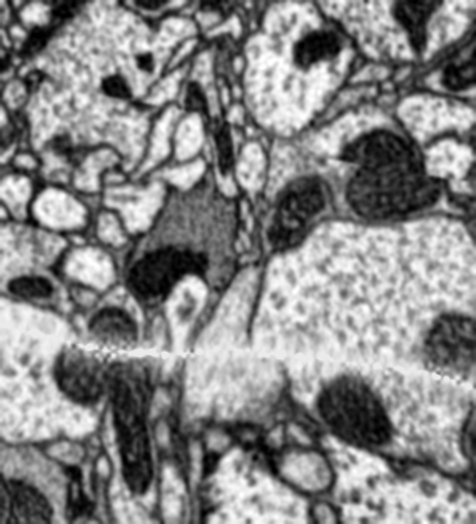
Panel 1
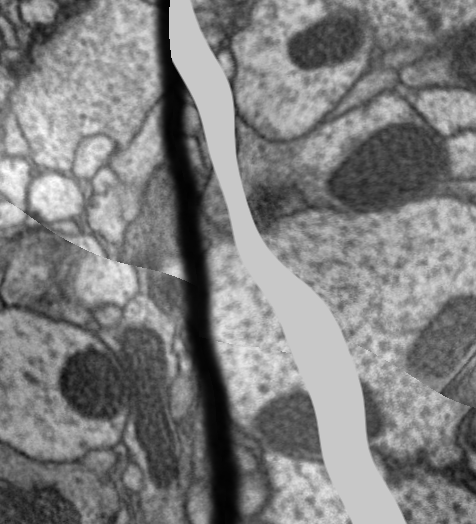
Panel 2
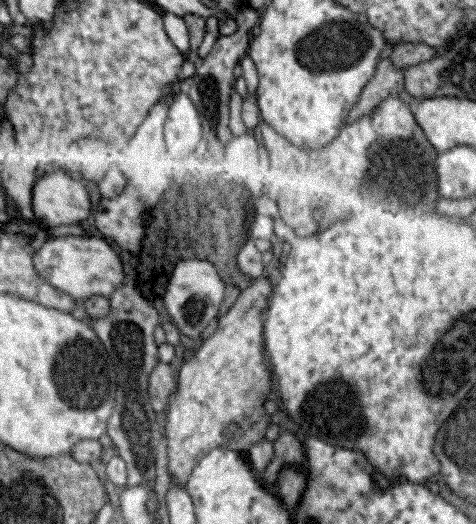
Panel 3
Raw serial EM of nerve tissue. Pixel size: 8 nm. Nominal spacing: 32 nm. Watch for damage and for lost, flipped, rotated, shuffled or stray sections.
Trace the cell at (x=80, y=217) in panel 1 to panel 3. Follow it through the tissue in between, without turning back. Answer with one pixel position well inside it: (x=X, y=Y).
(x=58, y=200)

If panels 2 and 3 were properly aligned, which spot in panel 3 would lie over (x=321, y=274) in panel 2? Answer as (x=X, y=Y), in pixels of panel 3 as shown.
(x=356, y=285)

